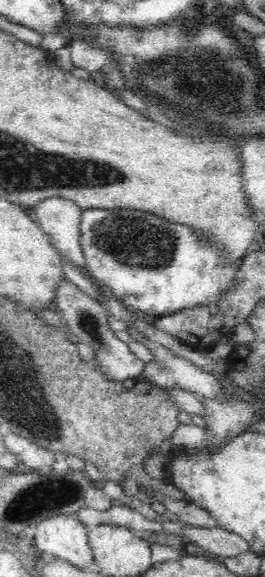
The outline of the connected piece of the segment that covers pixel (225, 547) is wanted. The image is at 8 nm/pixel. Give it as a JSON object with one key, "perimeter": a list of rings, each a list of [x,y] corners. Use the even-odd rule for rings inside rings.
{"perimeter":[[[185,523],[183,532],[179,535],[179,543],[186,544],[192,549],[207,550],[215,553],[220,559],[237,557],[249,551],[249,543],[240,535],[217,529],[205,529]]]}

